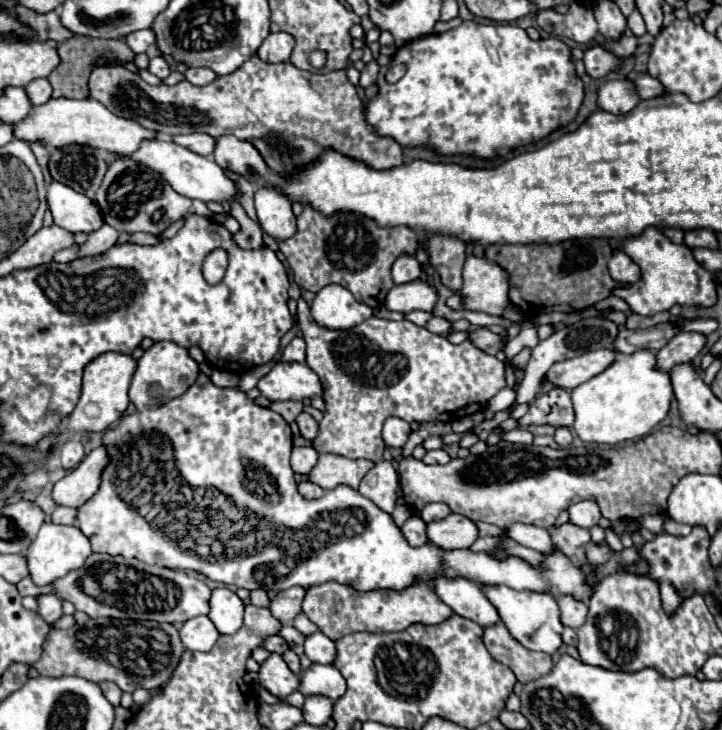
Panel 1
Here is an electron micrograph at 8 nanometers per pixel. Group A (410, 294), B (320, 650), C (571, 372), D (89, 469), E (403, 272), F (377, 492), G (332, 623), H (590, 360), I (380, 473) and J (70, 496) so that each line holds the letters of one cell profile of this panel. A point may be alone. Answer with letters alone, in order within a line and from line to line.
A
B
C H
D J
E
F I
G

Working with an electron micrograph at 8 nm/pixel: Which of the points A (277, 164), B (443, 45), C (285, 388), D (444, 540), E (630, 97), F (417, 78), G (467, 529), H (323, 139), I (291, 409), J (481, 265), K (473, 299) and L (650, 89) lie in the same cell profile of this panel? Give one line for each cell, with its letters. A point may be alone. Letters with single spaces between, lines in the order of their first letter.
A H
B F
C
D G
E
I
J K
L

